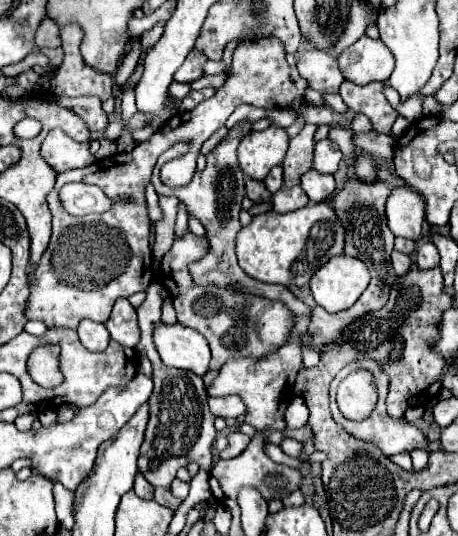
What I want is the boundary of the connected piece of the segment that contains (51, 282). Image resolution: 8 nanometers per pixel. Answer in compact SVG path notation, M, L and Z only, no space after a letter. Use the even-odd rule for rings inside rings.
M274 37L268 39L260 39L260 41L252 41L252 43L238 43L238 47L234 49L232 55L232 75L226 79L226 83L220 87L220 91L214 93L212 99L204 101L197 105L192 111L186 113L176 113L170 121L166 121L148 141L140 143L138 147L134 147L130 153L116 153L116 157L108 157L102 161L96 161L84 169L72 169L62 173L56 179L54 189L48 193L48 205L52 211L52 237L48 243L48 249L42 253L40 263L36 265L34 271L34 281L28 285L30 295L26 301L26 309L24 315L26 319L38 319L42 321L46 327L70 327L76 329L82 317L88 317L92 321L98 323L106 323L112 311L112 305L116 299L120 297L130 297L132 293L138 291L146 291L150 281L154 279L152 275L152 251L150 251L150 217L148 217L148 209L146 209L146 199L144 199L144 187L150 181L152 169L158 161L158 157L170 149L172 145L176 145L178 141L188 143L188 153L168 161L162 167L162 181L166 185L172 187L180 187L186 185L194 171L196 171L196 161L201 147L218 127L222 127L226 123L226 119L230 117L230 113L240 105L240 103L248 103L254 107L264 107L264 109L272 109L272 107L288 107L296 97L304 95L306 89L306 81L298 75L296 67L290 67L284 59L284 47L280 45L280 41L276 41ZM70 181L82 181L82 183L94 183L98 185L110 199L118 199L118 203L106 211L104 215L84 215L84 217L74 217L68 215L66 209L62 207L60 199L58 199L58 191L64 183Z

